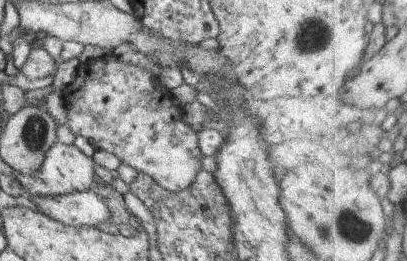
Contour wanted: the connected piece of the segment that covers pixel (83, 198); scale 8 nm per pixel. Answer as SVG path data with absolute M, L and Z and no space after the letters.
M92 188L58 196L27 197L40 214L71 227L95 227L109 215L103 198Z

